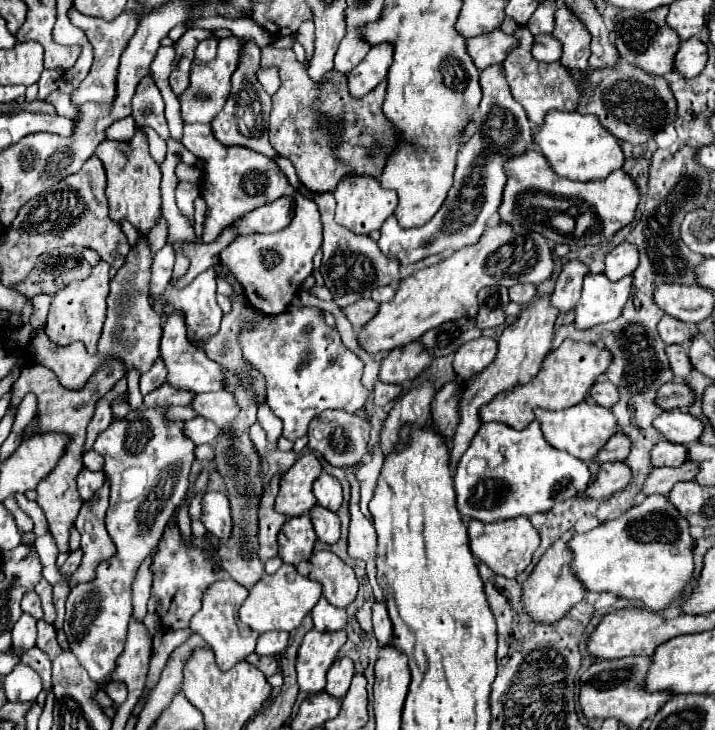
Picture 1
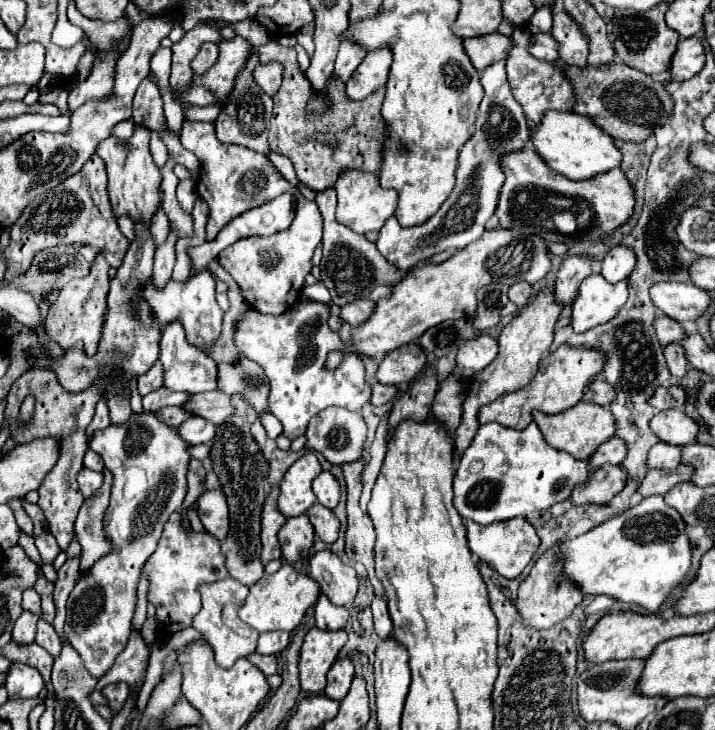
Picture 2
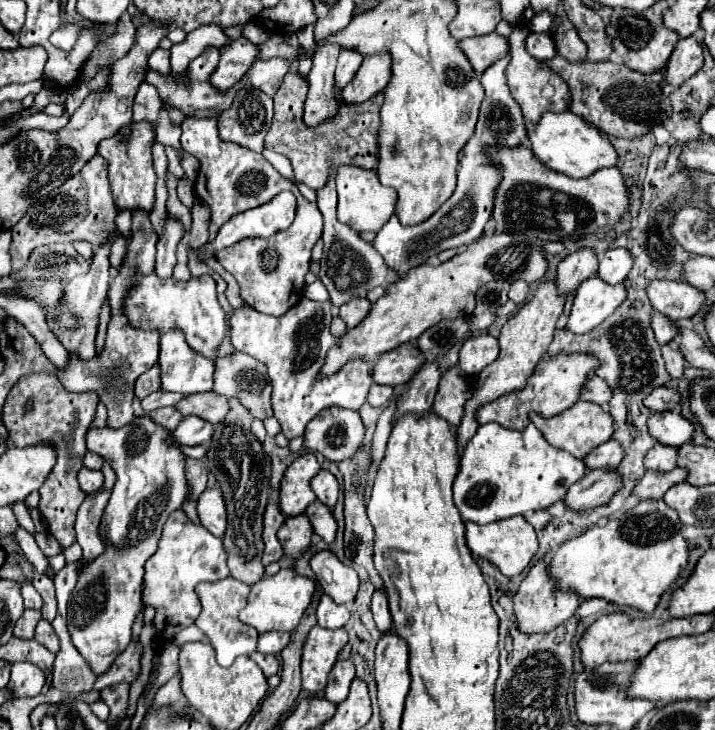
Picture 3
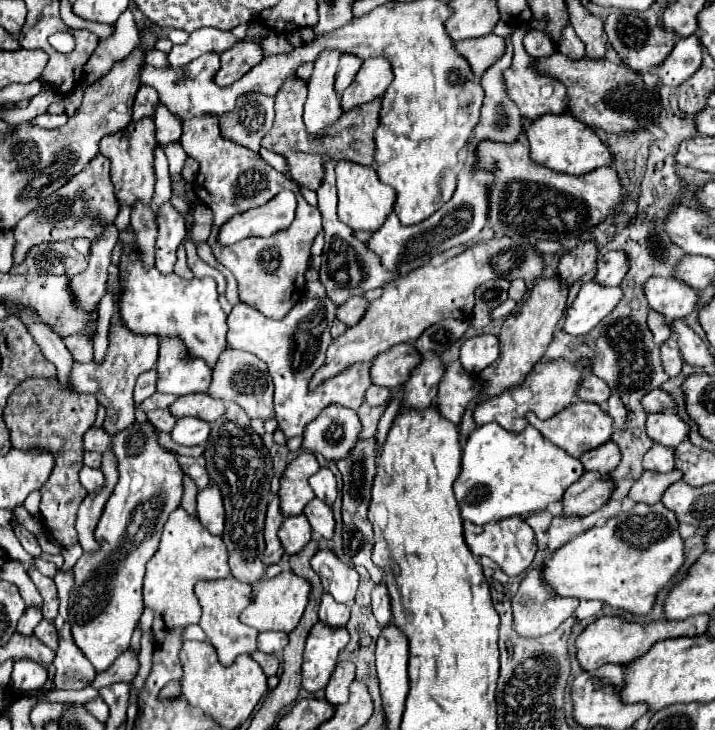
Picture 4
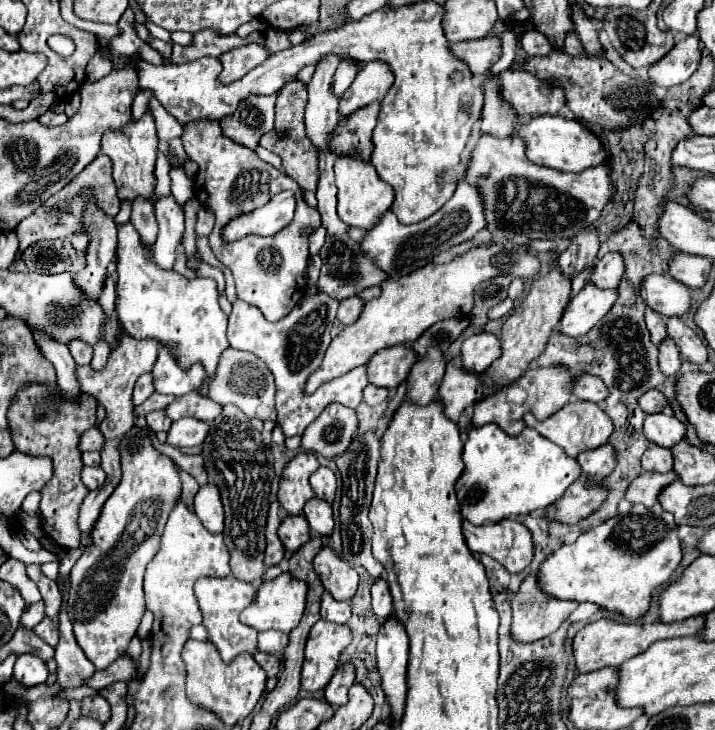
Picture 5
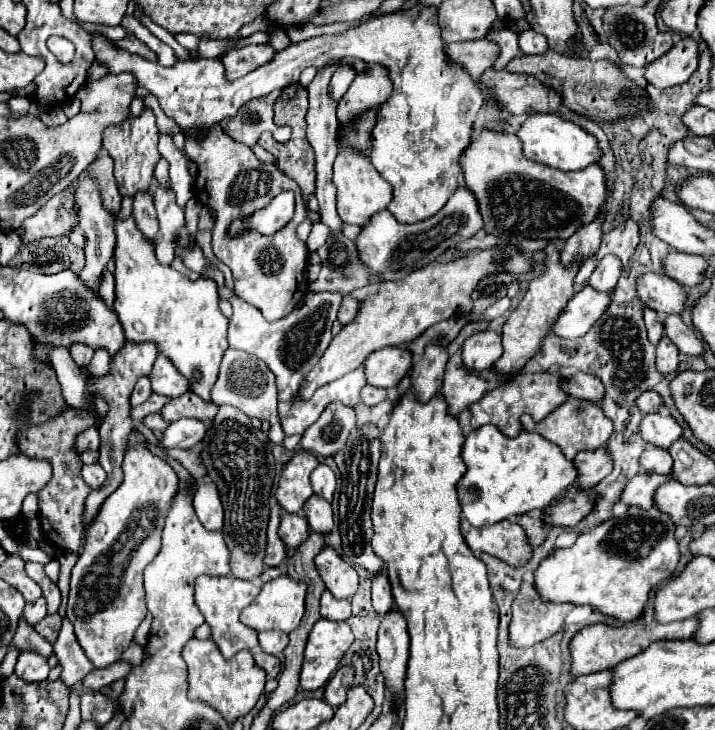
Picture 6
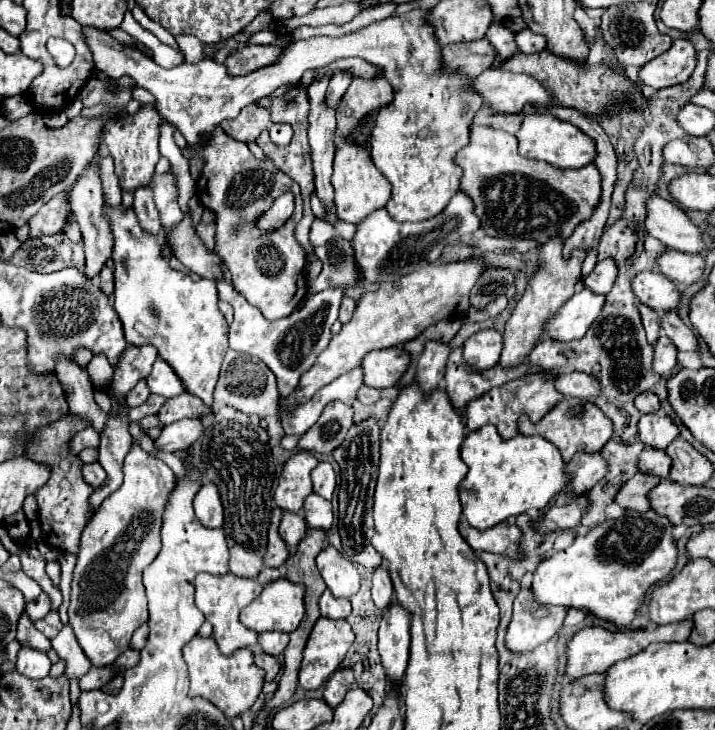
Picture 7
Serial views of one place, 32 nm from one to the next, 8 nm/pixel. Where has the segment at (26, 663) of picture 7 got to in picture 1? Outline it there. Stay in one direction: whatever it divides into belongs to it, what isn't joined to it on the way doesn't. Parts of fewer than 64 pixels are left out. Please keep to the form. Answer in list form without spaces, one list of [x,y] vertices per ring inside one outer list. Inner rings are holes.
[[[18,664],[10,674],[4,676],[4,690],[10,702],[36,700],[42,690],[42,680],[30,666]]]

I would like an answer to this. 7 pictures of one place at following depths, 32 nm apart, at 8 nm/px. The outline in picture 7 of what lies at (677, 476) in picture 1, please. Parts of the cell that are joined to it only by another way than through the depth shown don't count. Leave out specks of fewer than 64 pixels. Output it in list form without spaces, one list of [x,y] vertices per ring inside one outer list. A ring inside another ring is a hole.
[[[638,472],[626,484],[622,484],[618,494],[614,496],[614,502],[620,504],[624,510],[634,510],[642,514],[650,510],[650,502],[646,502],[646,492],[650,492],[658,482],[660,478],[650,478],[648,474]]]

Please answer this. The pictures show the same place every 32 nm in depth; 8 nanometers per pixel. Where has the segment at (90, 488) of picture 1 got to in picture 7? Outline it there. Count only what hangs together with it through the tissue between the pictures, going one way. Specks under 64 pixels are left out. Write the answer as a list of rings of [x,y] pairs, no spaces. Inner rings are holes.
[[[100,462],[84,464],[82,472],[84,472],[84,480],[86,480],[90,486],[94,486],[94,488],[98,488],[98,486],[104,482],[104,478],[106,478],[106,472],[102,470]]]

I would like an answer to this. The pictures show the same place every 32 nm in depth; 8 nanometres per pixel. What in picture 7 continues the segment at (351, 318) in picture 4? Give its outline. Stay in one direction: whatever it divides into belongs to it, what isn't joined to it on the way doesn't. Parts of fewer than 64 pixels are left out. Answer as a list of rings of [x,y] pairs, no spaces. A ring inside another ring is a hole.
[[[344,296],[344,298],[342,298],[342,306],[340,306],[340,316],[338,316],[338,320],[340,320],[342,324],[350,322],[350,318],[352,318],[352,314],[354,314],[354,308],[356,308],[356,300]]]

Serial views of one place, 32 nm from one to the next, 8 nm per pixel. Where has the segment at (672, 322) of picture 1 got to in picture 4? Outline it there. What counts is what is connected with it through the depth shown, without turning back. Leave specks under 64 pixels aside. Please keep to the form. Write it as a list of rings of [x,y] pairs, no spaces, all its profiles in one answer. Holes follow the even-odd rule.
[[[648,310],[648,328],[652,330],[654,342],[658,342],[658,344],[664,344],[670,338],[668,322],[664,322],[664,316],[654,310]]]

